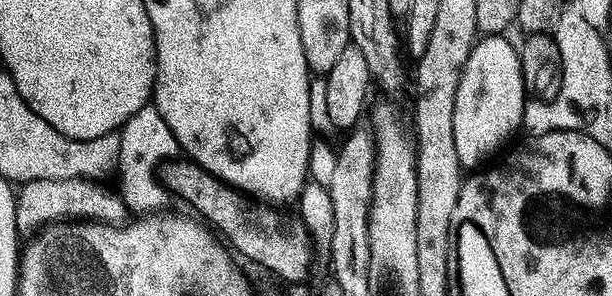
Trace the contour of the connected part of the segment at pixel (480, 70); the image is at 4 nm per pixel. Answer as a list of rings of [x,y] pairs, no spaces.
[[[487,35],[478,38],[461,74],[459,89],[455,93],[455,153],[459,153],[462,168],[480,168],[484,164],[481,162],[491,158],[516,133],[517,127],[519,131],[522,126],[527,94],[524,89],[523,73],[520,71],[518,48],[514,45],[512,47],[507,40],[505,35]]]

